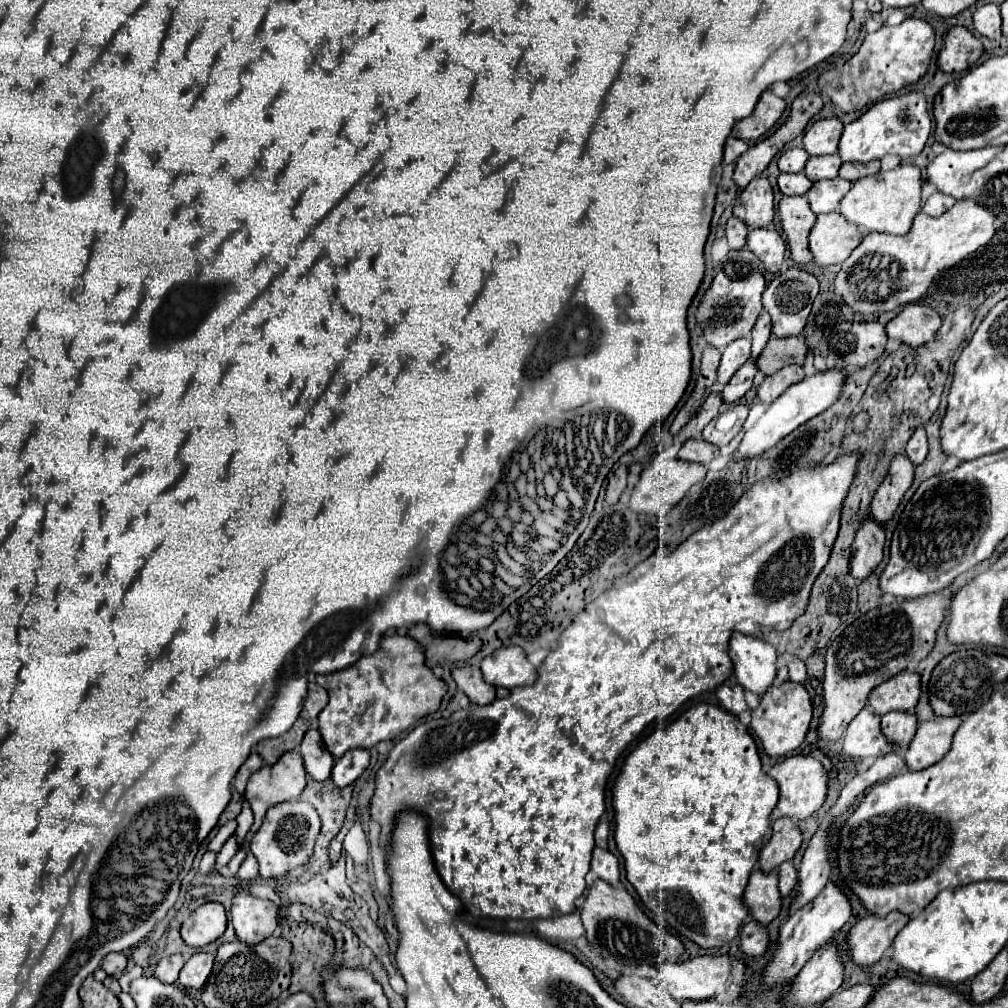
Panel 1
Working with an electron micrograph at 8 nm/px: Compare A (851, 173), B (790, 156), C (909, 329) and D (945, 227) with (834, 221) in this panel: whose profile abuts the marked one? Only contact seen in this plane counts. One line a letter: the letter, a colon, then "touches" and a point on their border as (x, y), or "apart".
A: apart
B: apart
C: apart
D: touches (852, 251)

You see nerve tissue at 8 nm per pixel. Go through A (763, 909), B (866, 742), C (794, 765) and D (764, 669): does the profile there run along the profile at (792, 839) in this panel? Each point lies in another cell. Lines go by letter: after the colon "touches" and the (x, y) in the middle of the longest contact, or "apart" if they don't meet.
A: touches (764, 871)
B: apart
C: touches (784, 817)
D: apart

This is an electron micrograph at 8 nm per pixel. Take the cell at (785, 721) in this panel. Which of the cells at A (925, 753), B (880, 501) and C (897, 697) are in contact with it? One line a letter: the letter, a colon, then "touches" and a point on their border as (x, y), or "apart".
A: apart
B: apart
C: apart

